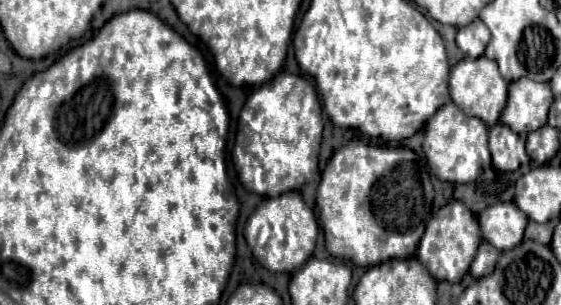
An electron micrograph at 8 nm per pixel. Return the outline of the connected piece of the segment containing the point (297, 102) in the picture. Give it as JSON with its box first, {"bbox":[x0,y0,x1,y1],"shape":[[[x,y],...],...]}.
{"bbox":[232,73,322,197],"shape":[[[278,73],[272,81],[253,90],[240,113],[232,151],[240,183],[264,197],[298,191],[316,175],[320,141],[322,105],[316,89],[302,75]]]}

